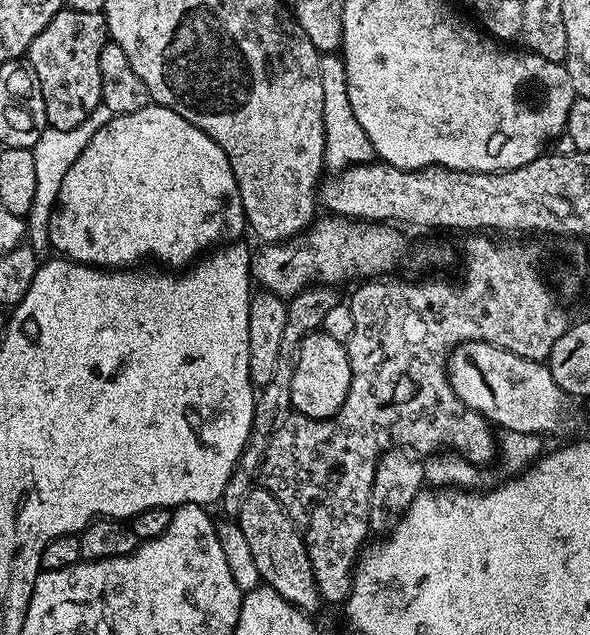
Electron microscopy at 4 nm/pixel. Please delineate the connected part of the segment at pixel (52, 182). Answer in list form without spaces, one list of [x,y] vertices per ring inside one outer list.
[[[100,105],[93,109],[93,113],[89,113],[89,117],[85,117],[85,121],[81,121],[81,125],[73,125],[73,129],[53,129],[48,126],[41,133],[41,137],[37,137],[34,147],[31,148],[33,166],[37,170],[37,189],[33,192],[33,205],[25,216],[28,236],[47,236],[51,211],[55,208],[57,193],[61,193],[61,181],[65,181],[65,173],[69,173],[73,161],[81,157],[81,149],[85,149],[85,145],[93,141],[93,133],[97,133],[97,129],[103,128],[104,125],[109,125],[111,116],[109,108]]]

